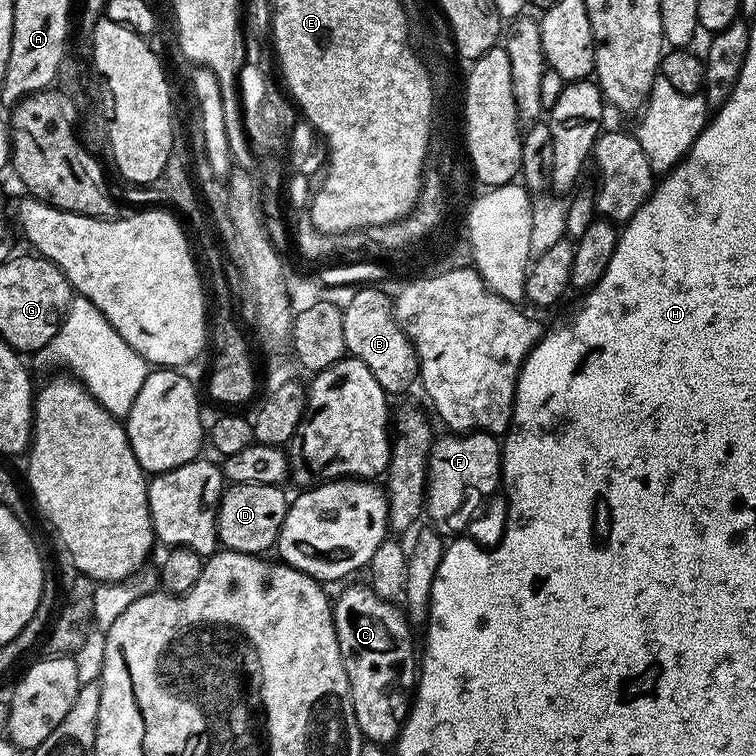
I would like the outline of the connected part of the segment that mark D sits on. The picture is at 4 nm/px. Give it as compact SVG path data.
M228 484L224 489L224 497L220 500L220 509L216 512L219 543L229 552L251 556L273 551L282 530L282 522L286 522L290 503L290 496L284 490L279 484Z

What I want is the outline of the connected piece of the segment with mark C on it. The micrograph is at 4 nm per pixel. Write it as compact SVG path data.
M361 582L335 597L332 621L336 623L338 650L348 675L354 718L365 741L388 746L400 736L410 711L413 685L418 680L418 648L412 645L413 625L391 600L384 600Z

